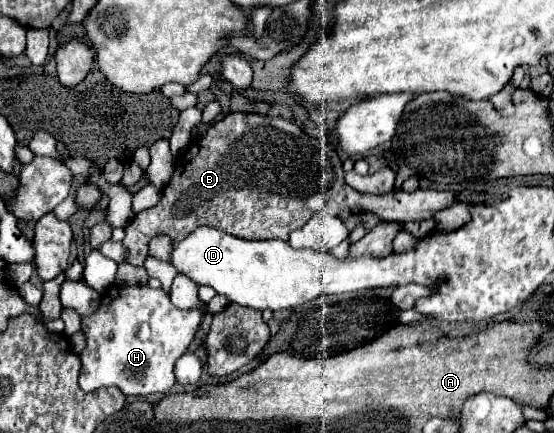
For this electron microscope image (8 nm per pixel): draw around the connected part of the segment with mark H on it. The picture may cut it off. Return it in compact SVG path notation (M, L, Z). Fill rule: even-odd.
M114 285L104 293L100 309L82 321L86 349L80 355L80 389L88 393L100 387L118 387L124 395L168 393L176 383L174 365L190 347L200 319L202 313L196 309L176 309L162 289Z

